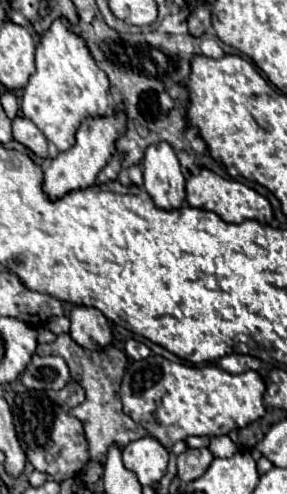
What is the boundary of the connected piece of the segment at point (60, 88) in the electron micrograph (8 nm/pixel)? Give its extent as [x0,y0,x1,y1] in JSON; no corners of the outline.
[23,17,109,151]

